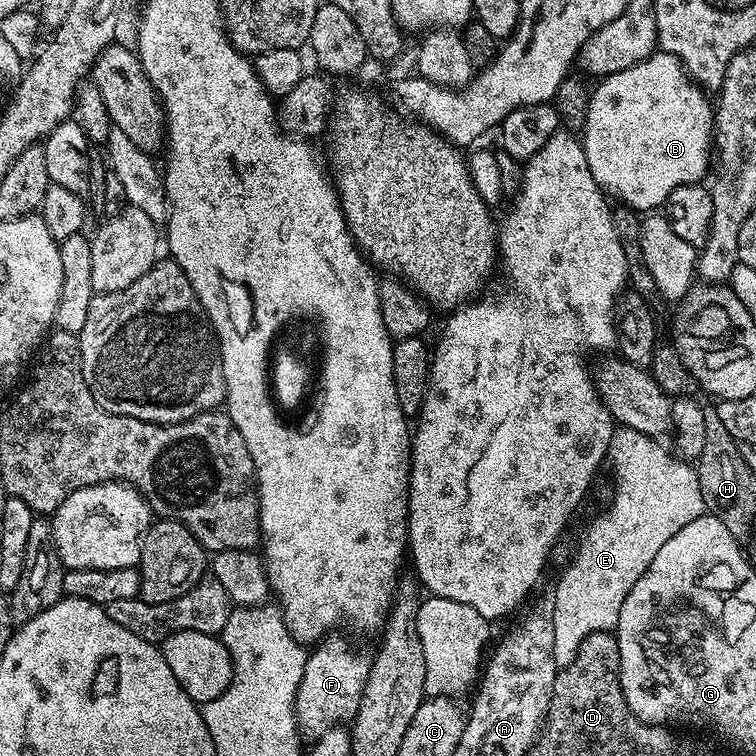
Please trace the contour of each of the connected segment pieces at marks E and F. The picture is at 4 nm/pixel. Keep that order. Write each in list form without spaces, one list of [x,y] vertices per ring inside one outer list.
[[[671,451],[624,452],[624,456],[620,456],[620,464],[616,464],[610,470],[610,477],[616,483],[616,493],[613,494],[608,509],[601,516],[594,517],[592,525],[585,530],[584,541],[581,542],[576,557],[569,562],[568,569],[561,574],[560,581],[557,582],[556,589],[554,589],[554,658],[558,662],[565,659],[564,644],[568,644],[566,652],[571,657],[578,654],[578,646],[582,646],[582,642],[590,634],[612,632],[615,629],[618,622],[618,610],[622,610],[622,602],[626,602],[626,594],[630,594],[630,590],[634,590],[634,582],[638,582],[638,578],[642,578],[642,574],[646,574],[646,566],[650,566],[650,562],[654,562],[654,554],[658,554],[658,550],[662,550],[662,546],[666,546],[666,542],[670,542],[670,538],[674,538],[674,534],[678,534],[678,530],[682,530],[682,526],[690,526],[690,522],[694,522],[694,518],[705,515],[706,512],[702,502],[702,486],[698,486],[698,474],[695,467],[691,463],[675,458]]]
[[[328,634],[308,652],[306,670],[296,695],[296,723],[303,735],[315,738],[326,730],[351,722],[358,714],[366,678],[372,669],[371,651],[356,649],[347,644],[340,634]]]

